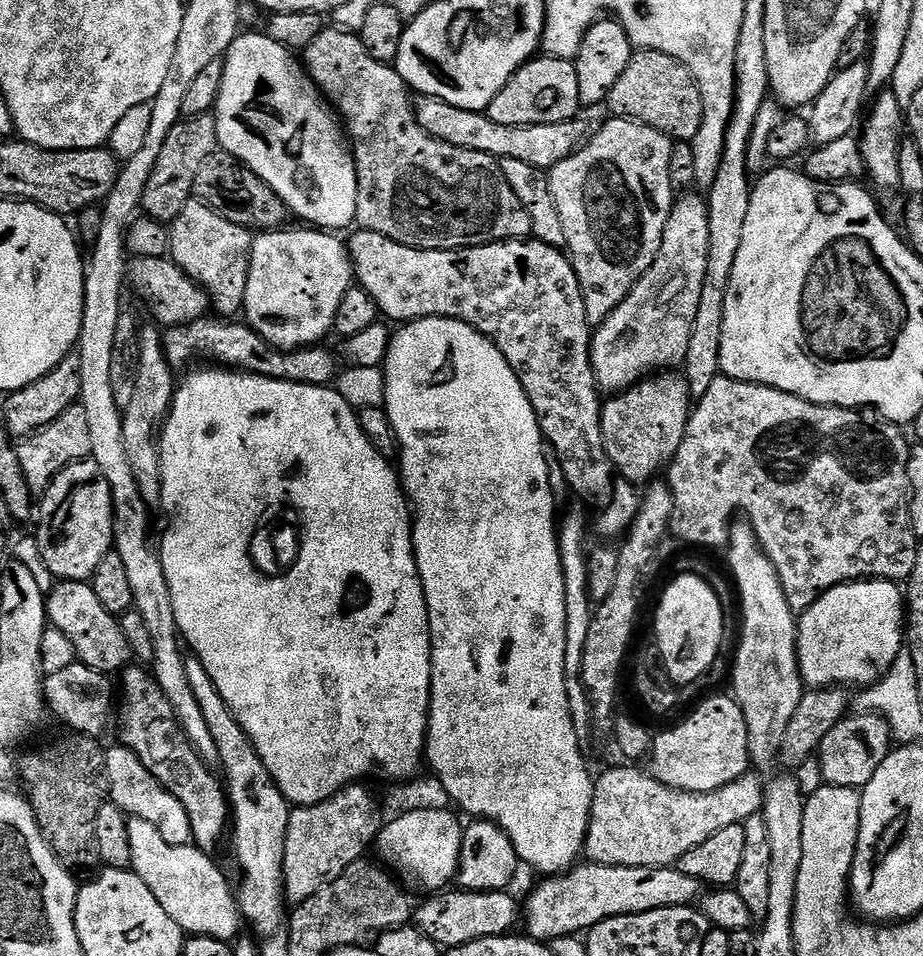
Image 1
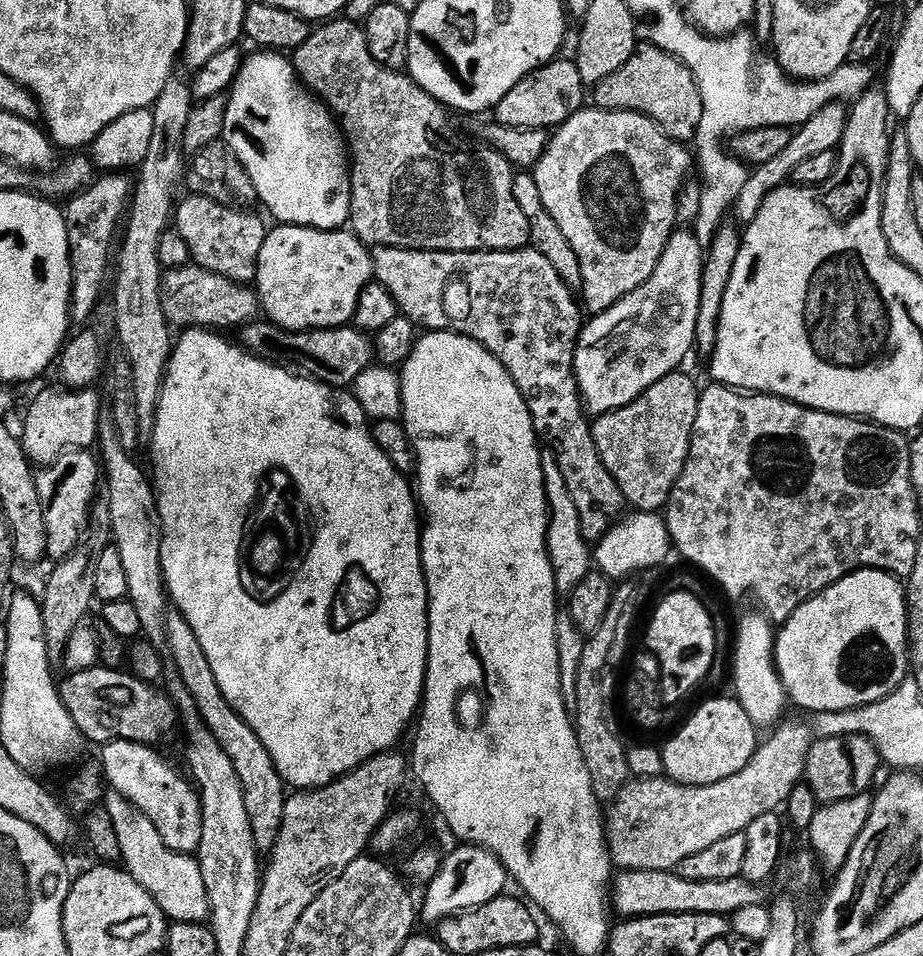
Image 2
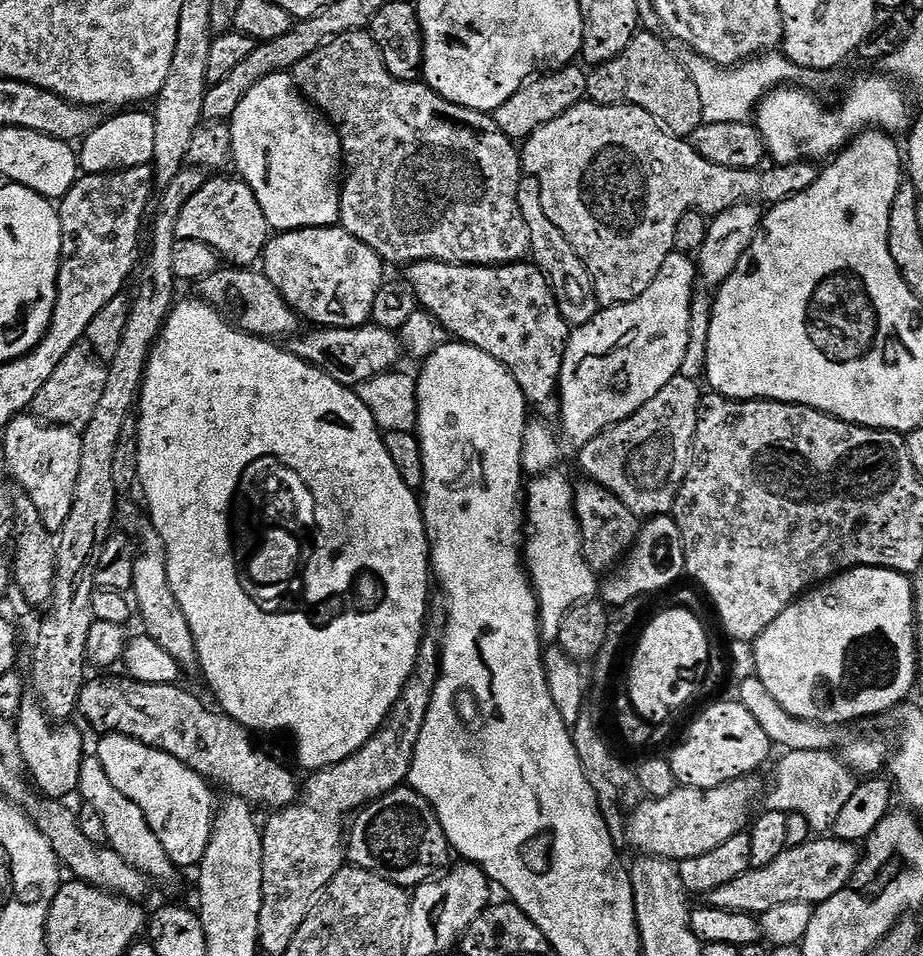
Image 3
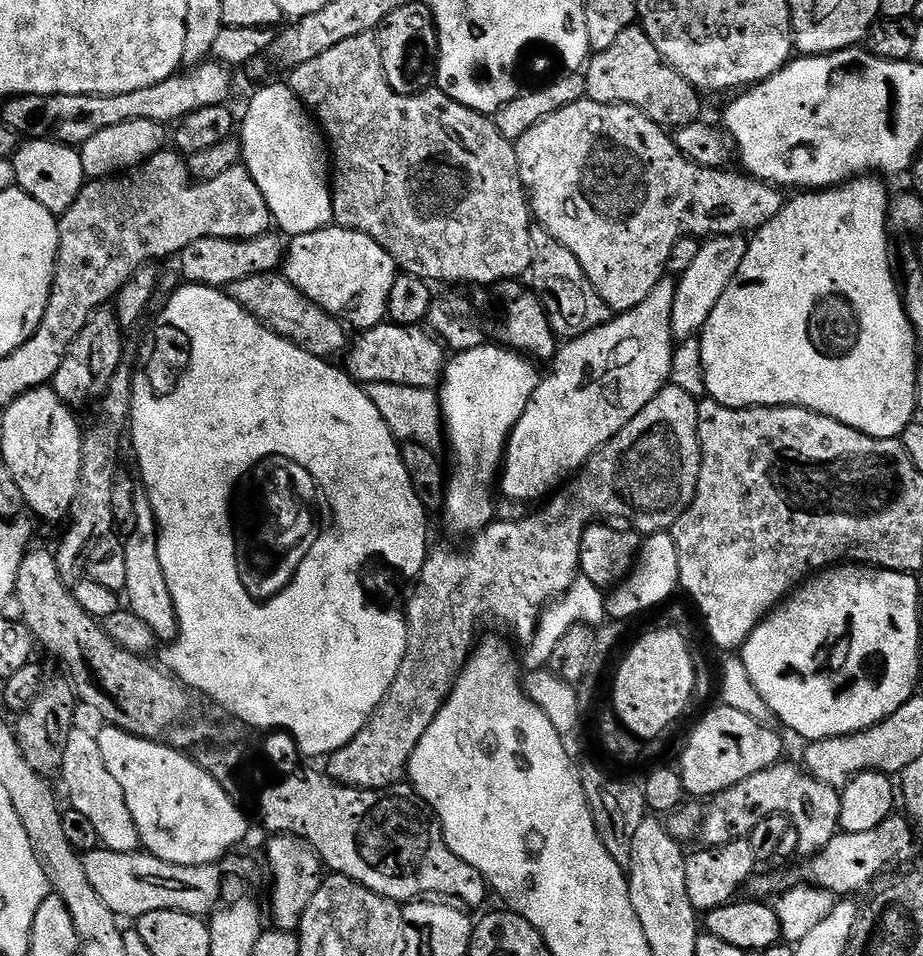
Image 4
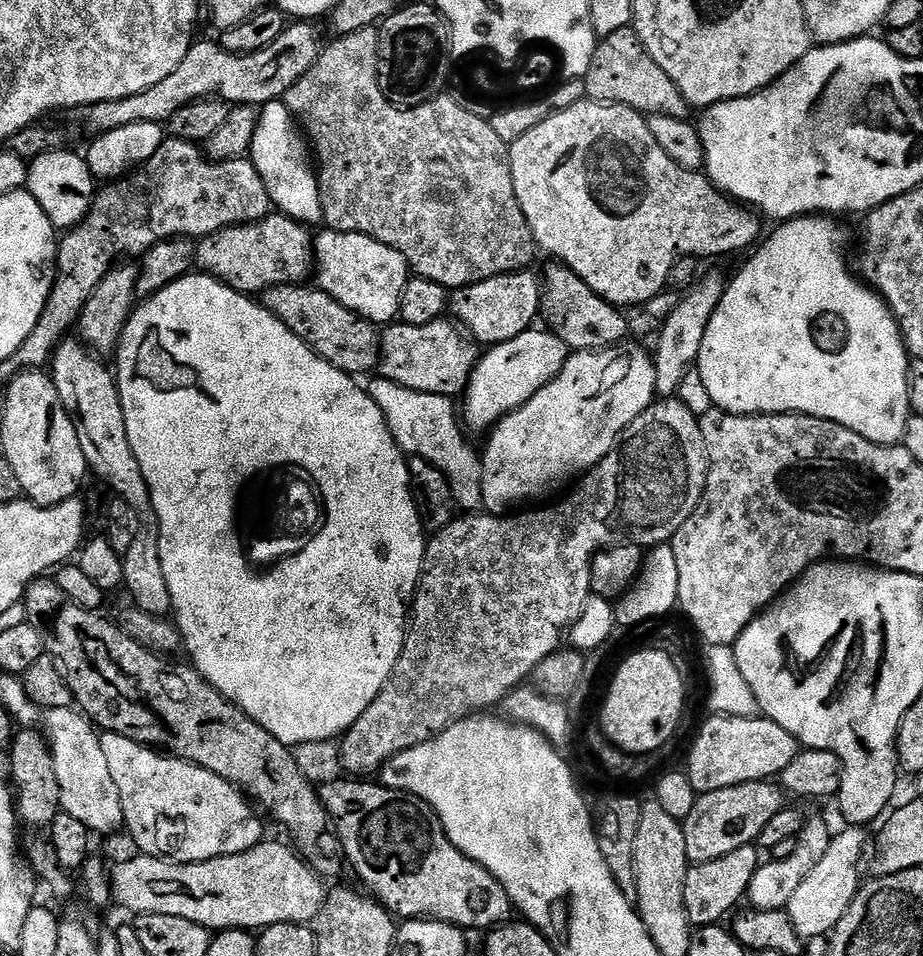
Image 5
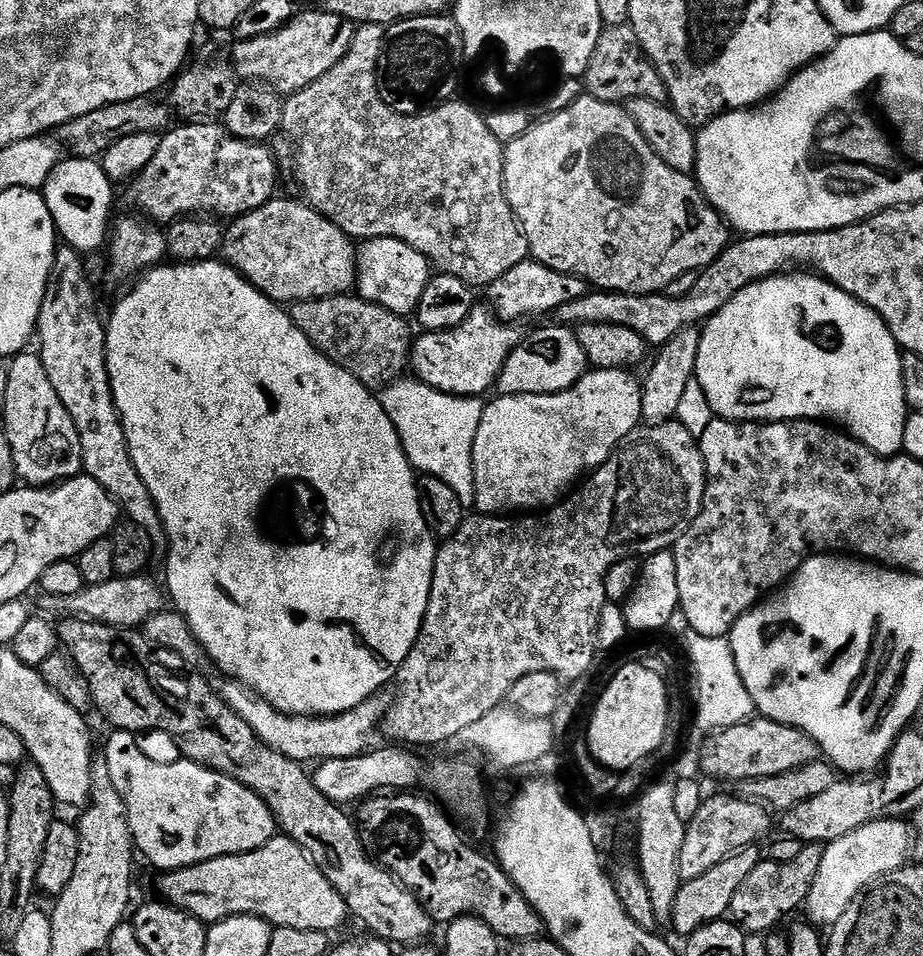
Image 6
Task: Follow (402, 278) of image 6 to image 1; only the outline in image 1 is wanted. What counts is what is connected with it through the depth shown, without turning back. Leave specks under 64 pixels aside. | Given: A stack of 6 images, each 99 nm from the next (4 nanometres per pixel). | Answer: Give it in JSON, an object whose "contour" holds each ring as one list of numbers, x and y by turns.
{"contour":[[312,226,296,227,300,228,262,232,253,239,242,309,243,319,259,336,275,348,285,350,319,345,323,341,320,339,333,331,338,306,342,306,346,290,354,284,352,260,348,257,345,241,336,237,339,235]]}

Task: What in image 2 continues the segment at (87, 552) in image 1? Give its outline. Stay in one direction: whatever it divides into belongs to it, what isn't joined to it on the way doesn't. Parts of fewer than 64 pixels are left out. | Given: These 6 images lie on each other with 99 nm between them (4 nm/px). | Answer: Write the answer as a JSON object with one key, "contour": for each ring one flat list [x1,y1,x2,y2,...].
{"contour":[[88,450,69,452,54,465,55,471,64,472,64,477,57,482,56,493,44,509,44,547,47,555,53,556,53,561,64,560,81,547,80,535,88,520,88,507,96,500,96,487,102,484,101,463,92,454]]}

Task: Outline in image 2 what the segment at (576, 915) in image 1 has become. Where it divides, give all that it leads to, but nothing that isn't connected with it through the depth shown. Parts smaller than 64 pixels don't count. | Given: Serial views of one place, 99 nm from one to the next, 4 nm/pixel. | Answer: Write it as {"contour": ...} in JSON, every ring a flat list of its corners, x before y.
{"contour":[[675,870,621,871,610,888,610,904,624,918,637,916,661,916,662,914,718,914,731,917,745,906,765,903,765,889,759,884,746,882,743,876,725,878,722,882,690,882,678,878]]}

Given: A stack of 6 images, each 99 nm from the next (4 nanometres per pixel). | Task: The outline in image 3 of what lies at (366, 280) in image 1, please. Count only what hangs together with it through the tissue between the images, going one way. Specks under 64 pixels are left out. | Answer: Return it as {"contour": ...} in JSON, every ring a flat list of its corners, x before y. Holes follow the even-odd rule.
{"contour":[[419,260,417,264,407,265,406,272,408,272,406,282,414,290,417,305,423,311,430,313,447,330,449,337,455,338,459,343,474,346,478,350,490,354,490,358,502,362,502,366,506,366,510,370,510,374,514,374,518,386,522,390,522,394,535,411,537,408,542,415,552,417,555,417,559,413,560,401,558,393,560,391,560,375,562,374,564,351,568,345,570,325,562,318,562,314,558,310,558,302,546,282,546,278,540,273,540,269,535,264,531,262,521,262,519,264,447,264,446,262,438,262,437,260],[587,478,575,485,575,511,580,523,582,554,597,574,607,574,627,556,638,538,641,521,633,514,626,502,614,498,610,490]]}

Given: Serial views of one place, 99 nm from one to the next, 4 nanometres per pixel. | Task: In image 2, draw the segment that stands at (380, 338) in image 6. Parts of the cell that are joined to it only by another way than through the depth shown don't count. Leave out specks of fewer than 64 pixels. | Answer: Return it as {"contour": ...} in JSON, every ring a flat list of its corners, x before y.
{"contour":[[189,266,187,268,169,268,160,277,160,301,164,317,169,325,176,330,190,328,203,328,205,330,224,330,220,328,233,328,239,330,250,321,257,319,261,311,260,297,247,284,239,284,222,274,214,274,205,268]]}

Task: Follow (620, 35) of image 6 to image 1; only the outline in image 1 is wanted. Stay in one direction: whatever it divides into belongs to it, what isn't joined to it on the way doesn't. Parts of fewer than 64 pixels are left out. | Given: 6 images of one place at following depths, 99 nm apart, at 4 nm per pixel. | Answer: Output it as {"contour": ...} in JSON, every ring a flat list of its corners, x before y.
{"contour":[[647,50,633,51,630,66,622,70,622,78,618,78,614,90,610,90,606,108,612,111,609,113,613,117,650,126,673,142,692,141,704,117,700,87,688,67,670,58,670,54]]}

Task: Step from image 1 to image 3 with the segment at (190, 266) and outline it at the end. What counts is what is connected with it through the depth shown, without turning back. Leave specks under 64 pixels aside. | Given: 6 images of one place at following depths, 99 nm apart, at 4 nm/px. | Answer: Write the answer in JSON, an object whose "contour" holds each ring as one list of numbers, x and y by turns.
{"contour":[[210,178,202,190,198,190,198,194,194,194,194,198,182,206,176,235,181,240,206,242,206,246,213,248,225,265,250,268,263,257,264,247,270,239,270,229,266,214,262,214,262,206,258,206,254,190,250,190,245,180]]}

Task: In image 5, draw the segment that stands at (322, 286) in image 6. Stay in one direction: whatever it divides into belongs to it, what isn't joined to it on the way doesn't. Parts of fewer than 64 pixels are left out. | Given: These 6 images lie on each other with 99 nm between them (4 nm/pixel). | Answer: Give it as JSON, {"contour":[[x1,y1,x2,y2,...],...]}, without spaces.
{"contour":[[269,214,252,224,223,228,209,236,199,237,196,246,196,268,203,275,213,276,215,280,221,280,236,292,245,294,263,294,267,288,274,286,299,284,309,279,314,268,314,236,308,232,311,232,309,225,300,224,283,214]]}

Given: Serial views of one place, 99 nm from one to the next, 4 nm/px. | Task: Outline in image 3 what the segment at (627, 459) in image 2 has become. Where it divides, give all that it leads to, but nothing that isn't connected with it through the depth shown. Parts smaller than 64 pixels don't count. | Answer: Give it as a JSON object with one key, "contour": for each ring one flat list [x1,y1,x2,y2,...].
{"contour":[[678,375,642,410,595,436,579,449,580,468,587,479,601,484,614,498,626,502,637,518,667,516,675,509,682,482,692,462,702,389,696,380]]}

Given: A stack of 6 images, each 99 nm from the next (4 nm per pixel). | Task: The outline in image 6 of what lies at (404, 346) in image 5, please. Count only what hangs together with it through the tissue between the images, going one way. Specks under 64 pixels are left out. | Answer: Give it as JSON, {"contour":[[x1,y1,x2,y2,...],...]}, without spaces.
{"contour":[[477,303,462,326,441,332,421,331,415,337,410,357,410,372,420,383,451,396,483,397,487,388,497,387,502,366,520,345,521,329,497,318,487,303]]}

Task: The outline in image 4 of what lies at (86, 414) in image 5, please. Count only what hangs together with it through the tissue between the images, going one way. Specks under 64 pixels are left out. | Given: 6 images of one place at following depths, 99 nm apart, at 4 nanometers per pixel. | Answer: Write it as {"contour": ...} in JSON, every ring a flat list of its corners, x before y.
{"contour":[[137,490,134,494,134,514,137,522,131,525,129,536,124,540,126,550,126,586,123,595,126,597,127,611,138,614,146,626,155,634,157,641,172,642,180,634,180,623,174,606,174,598,170,594,170,586,166,586,166,574,162,574,162,562,158,562,158,529,156,515,148,501,148,494]]}

